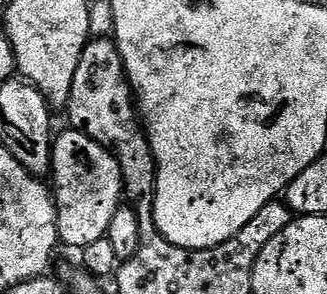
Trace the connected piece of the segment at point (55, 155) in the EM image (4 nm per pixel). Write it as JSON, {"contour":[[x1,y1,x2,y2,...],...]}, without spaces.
{"contour":[[66,128,59,138,57,135,53,139,50,168,61,245,83,248,107,237,112,216,123,205,124,179,117,158,87,134]]}

